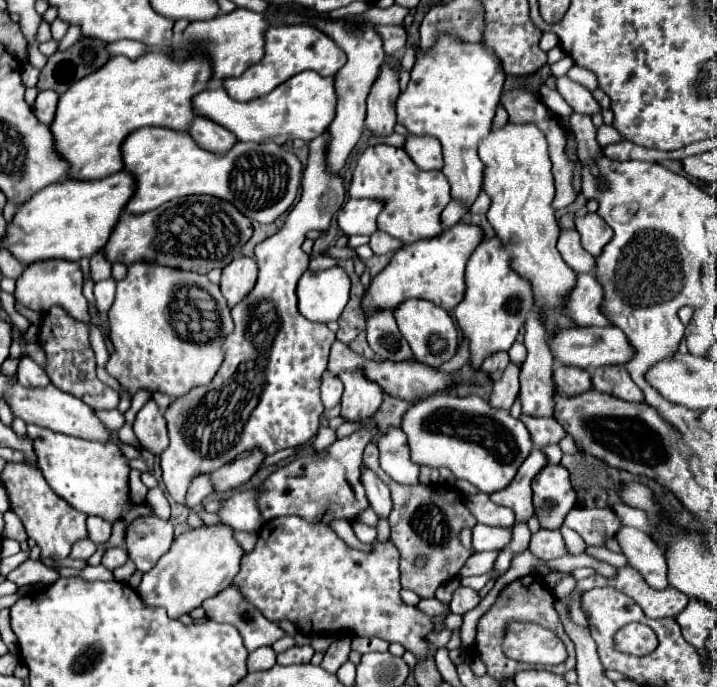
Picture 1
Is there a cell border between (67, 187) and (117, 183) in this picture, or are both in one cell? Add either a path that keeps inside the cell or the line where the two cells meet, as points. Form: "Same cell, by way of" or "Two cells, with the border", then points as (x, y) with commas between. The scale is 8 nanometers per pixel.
Same cell, by way of (103, 185)

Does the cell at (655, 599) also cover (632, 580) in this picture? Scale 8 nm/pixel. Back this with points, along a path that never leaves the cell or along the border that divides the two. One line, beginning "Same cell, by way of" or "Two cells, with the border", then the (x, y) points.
Same cell, by way of (638, 597)

